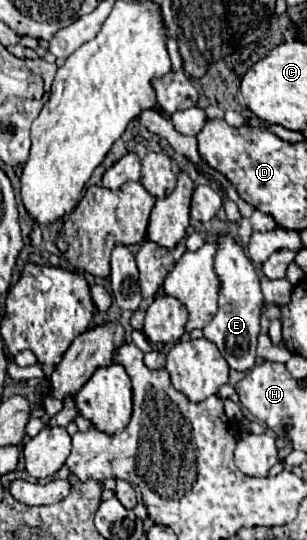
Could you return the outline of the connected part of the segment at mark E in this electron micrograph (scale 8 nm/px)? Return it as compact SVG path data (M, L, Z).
M216 234L216 256L214 256L214 272L220 278L218 292L218 314L204 328L204 338L214 342L228 362L230 368L238 372L246 372L256 364L256 336L260 334L260 302L262 290L256 276L256 268L250 258L244 254L244 248L226 234Z

